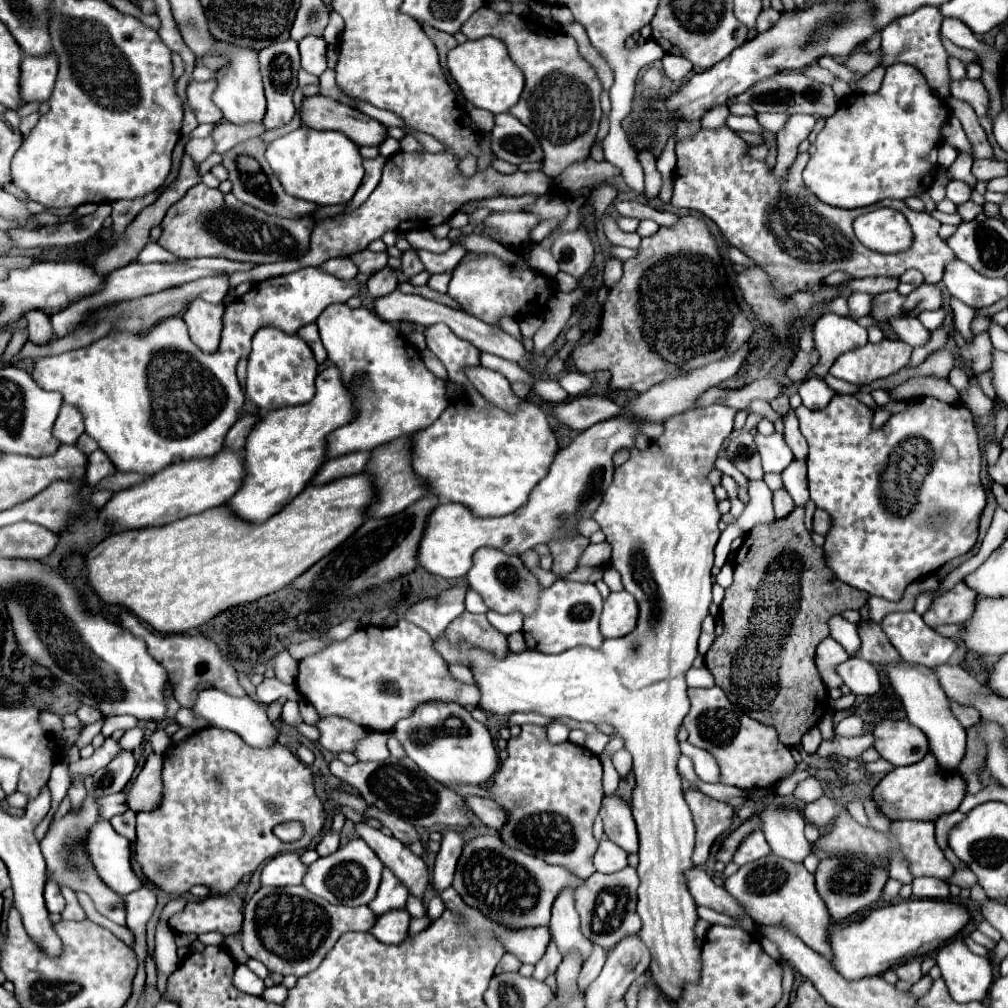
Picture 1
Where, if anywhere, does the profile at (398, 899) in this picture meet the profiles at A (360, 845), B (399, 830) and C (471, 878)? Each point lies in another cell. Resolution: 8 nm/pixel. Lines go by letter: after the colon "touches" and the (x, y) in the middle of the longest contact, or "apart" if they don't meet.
A: touches (378, 886)
B: apart
C: apart

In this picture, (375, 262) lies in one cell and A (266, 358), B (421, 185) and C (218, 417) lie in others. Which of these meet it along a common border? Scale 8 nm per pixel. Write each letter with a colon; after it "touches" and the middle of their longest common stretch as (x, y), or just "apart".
A: apart
B: touches (357, 252)
C: touches (366, 273)

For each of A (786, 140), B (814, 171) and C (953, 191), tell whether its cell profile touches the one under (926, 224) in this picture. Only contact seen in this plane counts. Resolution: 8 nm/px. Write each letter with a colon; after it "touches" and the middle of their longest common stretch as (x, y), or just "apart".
A: touches (787, 173)
B: touches (816, 196)
C: apart

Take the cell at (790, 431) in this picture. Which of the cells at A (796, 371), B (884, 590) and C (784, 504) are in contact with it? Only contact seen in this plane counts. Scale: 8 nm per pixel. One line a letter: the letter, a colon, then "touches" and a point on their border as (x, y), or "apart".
A: apart
B: touches (802, 434)
C: apart

